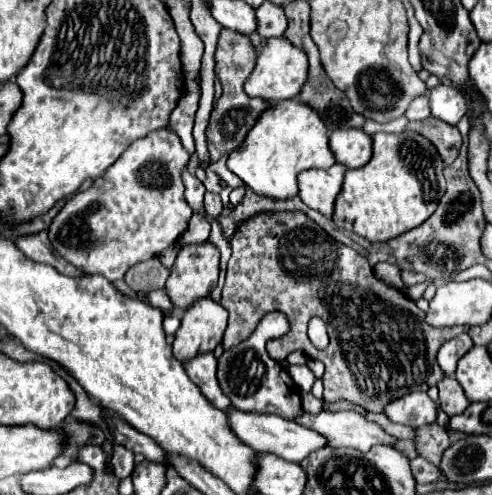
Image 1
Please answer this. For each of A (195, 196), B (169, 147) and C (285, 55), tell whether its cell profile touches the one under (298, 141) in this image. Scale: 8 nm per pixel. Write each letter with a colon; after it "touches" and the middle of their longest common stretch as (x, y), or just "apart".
A: apart
B: apart
C: touches (282, 100)

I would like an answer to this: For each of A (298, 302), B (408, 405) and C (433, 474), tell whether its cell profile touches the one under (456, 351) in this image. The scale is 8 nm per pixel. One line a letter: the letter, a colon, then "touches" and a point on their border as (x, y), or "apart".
A: touches (439, 349)
B: apart
C: apart

